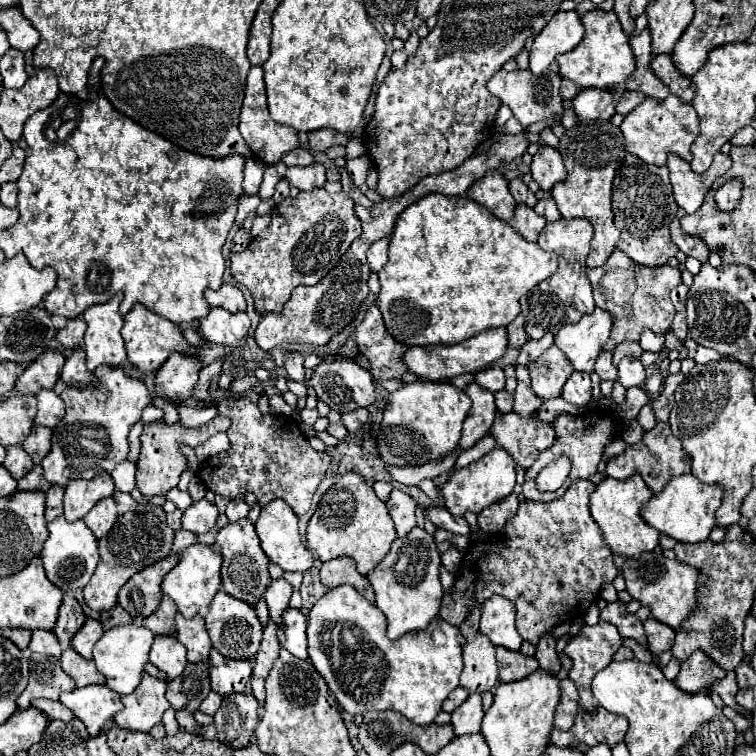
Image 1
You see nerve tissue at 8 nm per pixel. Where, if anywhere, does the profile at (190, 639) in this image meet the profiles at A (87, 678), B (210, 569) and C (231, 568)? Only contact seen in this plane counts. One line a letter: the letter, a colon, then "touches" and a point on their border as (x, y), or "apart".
A: apart
B: touches (189, 617)
C: apart

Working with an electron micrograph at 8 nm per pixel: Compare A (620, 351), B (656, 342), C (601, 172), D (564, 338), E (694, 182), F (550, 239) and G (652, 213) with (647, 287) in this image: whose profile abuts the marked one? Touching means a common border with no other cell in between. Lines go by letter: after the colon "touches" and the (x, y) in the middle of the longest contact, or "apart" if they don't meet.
A: touches (623, 342)
B: touches (651, 331)
C: touches (604, 261)
D: touches (613, 324)
E: apart
F: touches (591, 287)
G: touches (637, 262)

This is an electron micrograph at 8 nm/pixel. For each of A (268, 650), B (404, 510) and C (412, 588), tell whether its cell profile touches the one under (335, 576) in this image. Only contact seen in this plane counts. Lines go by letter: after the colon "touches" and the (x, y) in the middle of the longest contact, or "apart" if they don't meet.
A: apart
B: apart
C: touches (371, 587)

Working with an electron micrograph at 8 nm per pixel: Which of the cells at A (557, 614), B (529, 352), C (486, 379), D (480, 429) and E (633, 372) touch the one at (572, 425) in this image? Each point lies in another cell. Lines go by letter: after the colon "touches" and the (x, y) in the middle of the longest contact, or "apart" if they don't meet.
A: touches (543, 501)
B: apart
C: apart
D: apart
E: apart

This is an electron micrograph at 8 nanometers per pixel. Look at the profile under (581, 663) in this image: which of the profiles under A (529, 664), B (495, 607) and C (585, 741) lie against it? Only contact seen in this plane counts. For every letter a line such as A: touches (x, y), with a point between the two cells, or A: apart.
A: apart
B: apart
C: touches (588, 711)

